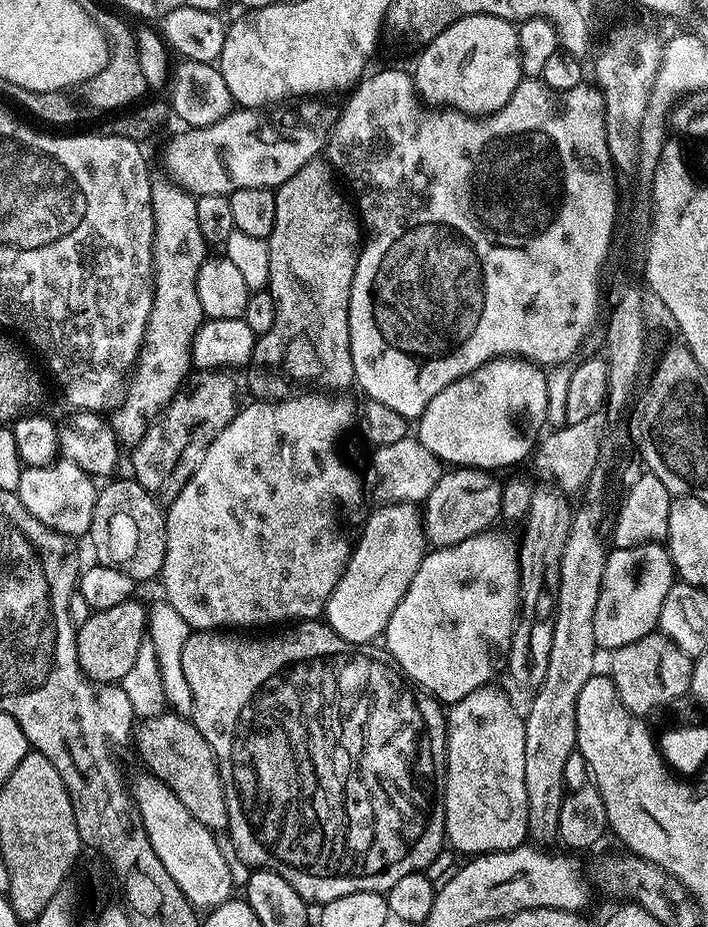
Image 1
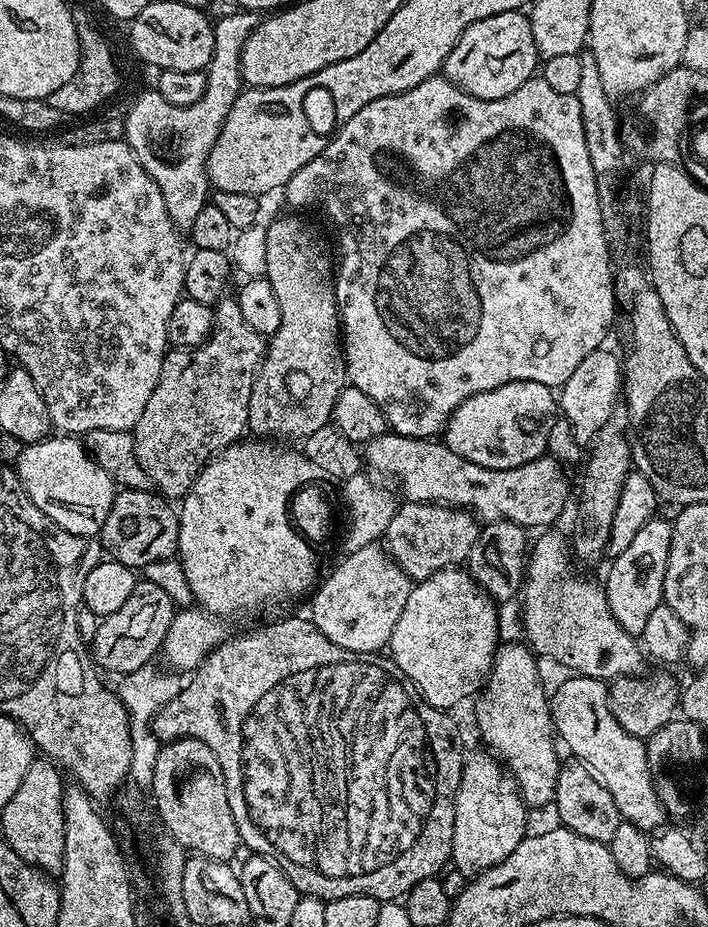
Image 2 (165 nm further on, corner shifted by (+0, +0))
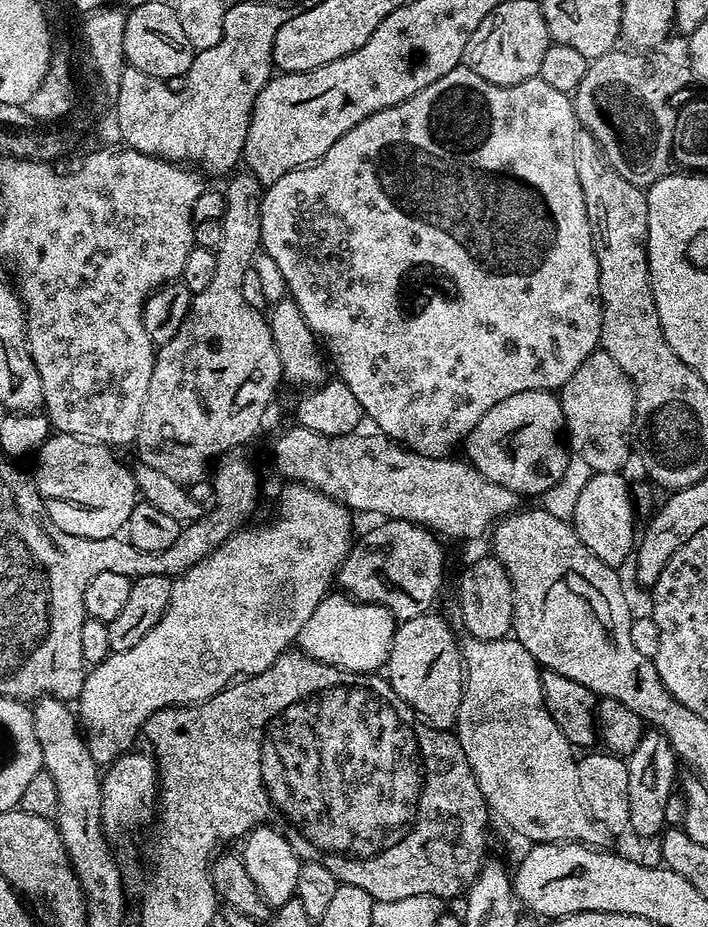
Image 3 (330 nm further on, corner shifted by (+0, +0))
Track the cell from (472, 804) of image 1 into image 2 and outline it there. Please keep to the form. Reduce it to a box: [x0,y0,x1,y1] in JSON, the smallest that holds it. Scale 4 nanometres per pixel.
[450,751,529,878]

